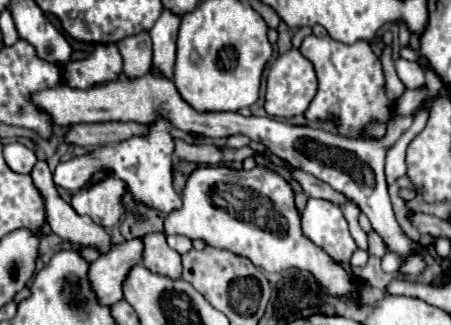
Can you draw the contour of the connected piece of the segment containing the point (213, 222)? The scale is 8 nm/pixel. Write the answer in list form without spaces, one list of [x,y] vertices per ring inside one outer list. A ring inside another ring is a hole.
[[[200,166],[192,176],[188,178],[184,192],[182,192],[182,208],[170,212],[166,218],[166,234],[182,234],[192,240],[204,240],[208,246],[220,248],[220,250],[230,250],[238,256],[248,258],[254,266],[264,268],[266,272],[284,272],[288,268],[300,268],[308,270],[316,276],[322,292],[330,296],[340,296],[348,294],[356,298],[360,294],[360,288],[354,284],[354,278],[348,270],[340,268],[324,250],[314,246],[300,230],[300,214],[294,206],[294,192],[290,184],[280,178],[276,172],[270,168],[252,168],[250,172],[246,170],[230,170],[224,166]]]

